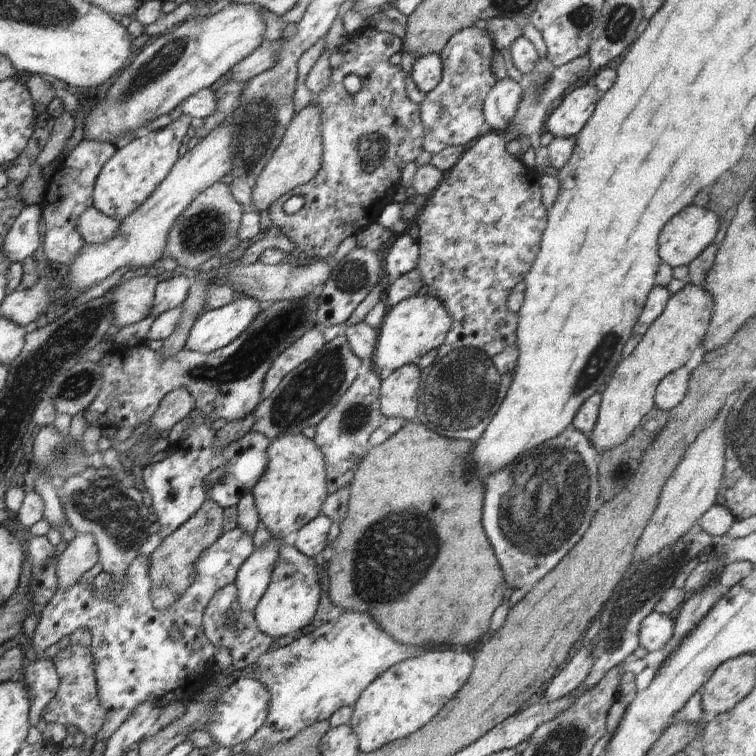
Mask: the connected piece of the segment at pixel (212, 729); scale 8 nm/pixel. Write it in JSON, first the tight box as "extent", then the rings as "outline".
{"extent":[207,678,270,747],"outline":[[[239,678],[235,680],[222,696],[218,697],[216,708],[210,716],[207,731],[212,736],[216,747],[233,747],[250,740],[264,724],[270,708],[270,692],[256,679]]]}

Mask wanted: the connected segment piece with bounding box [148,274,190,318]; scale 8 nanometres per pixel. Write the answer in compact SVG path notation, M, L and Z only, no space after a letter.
M186 274L159 282L155 290L154 304L148 316L158 318L163 312L181 306L188 296L189 288L190 282Z

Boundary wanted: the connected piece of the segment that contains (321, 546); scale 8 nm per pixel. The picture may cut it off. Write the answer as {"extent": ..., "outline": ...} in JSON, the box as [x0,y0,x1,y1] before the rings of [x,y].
{"extent":[294,514,331,558],"outline":[[[323,514],[315,516],[306,526],[298,530],[294,548],[310,558],[317,558],[327,548],[331,520]]]}

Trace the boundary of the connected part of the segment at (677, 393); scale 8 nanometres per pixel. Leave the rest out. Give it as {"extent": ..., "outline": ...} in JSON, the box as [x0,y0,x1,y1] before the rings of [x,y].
{"extent":[655,365,690,411],"outline":[[[684,365],[682,368],[665,376],[656,387],[655,406],[665,411],[676,408],[686,396],[690,372]]]}

